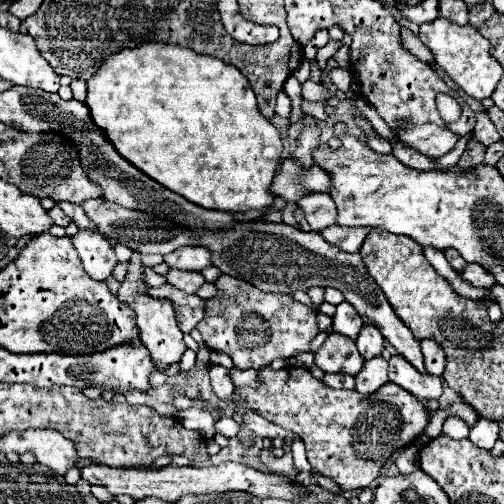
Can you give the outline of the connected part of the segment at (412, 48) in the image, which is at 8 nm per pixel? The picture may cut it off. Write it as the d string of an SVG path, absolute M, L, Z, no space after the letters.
M401 26L401 38L403 38L403 44L409 52L413 52L421 62L425 64L431 64L431 66L437 66L435 60L433 60L433 54L429 52L429 48L419 40L419 36L415 36L409 28Z

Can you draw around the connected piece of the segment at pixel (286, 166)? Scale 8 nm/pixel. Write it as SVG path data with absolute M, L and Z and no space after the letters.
M291 156L281 162L281 170L273 180L273 194L285 198L287 202L297 202L309 192L331 192L331 176L321 166L313 164L303 168Z

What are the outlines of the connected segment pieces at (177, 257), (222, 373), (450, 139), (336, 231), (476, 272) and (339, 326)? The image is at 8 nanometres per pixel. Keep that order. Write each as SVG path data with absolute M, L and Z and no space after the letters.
M183 246L167 254L165 262L179 270L203 270L205 266L211 266L211 250L205 246Z
M211 364L209 366L209 376L211 376L211 384L213 384L213 390L215 394L221 398L221 400L233 400L233 382L231 382L231 376L229 376L229 370L223 368L221 364Z
M421 124L417 128L407 128L399 140L413 144L415 150L419 150L425 156L437 158L447 154L449 150L455 148L459 136L453 134L449 128L445 126L437 126L437 124Z
M333 224L321 232L321 236L329 242L341 248L343 252L357 252L361 244L365 242L371 228L345 228L339 224Z
M467 264L467 266L459 272L459 276L461 276L467 284L471 284L471 286L475 286L475 288L491 288L491 286L495 284L493 276L491 276L489 272L485 272L485 268L481 268L479 264Z
M341 302L339 306L337 306L337 312L335 312L335 316L333 316L333 330L335 332L339 332L339 334L345 334L345 336L349 336L351 340L355 340L357 338L357 332L361 330L361 326L363 326L363 320L361 320L361 316L357 314L357 310L349 304L349 302Z

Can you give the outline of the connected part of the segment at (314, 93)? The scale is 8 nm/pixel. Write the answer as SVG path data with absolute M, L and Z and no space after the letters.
M307 80L305 84L303 84L303 98L307 98L307 100L327 100L327 98L331 98L331 92L323 86L323 84L319 84L319 82L315 82L315 80Z

